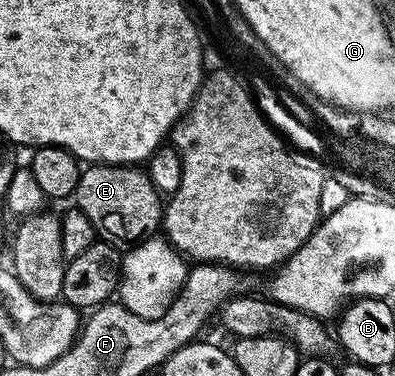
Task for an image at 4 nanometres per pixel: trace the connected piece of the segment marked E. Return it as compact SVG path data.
M107 164L85 165L81 169L80 179L76 185L74 206L75 209L80 210L87 216L90 224L94 224L94 228L105 239L115 240L117 243L139 243L141 240L155 235L162 226L162 195L154 188L154 184L149 180L147 173L132 164L127 166L109 166Z

